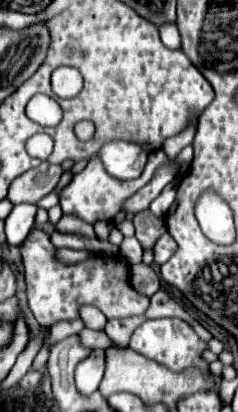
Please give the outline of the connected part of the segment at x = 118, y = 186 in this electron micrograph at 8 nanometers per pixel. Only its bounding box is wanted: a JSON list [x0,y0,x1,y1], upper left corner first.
[59,149,169,223]

